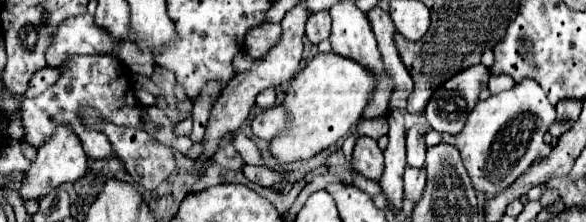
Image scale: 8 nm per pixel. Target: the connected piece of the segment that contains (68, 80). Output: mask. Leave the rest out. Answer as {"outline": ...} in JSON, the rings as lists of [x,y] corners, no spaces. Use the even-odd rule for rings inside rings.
{"outline":[[[75,55],[75,57],[69,57],[61,67],[63,67],[63,71],[53,87],[49,87],[39,97],[21,101],[19,115],[21,115],[21,127],[23,127],[23,143],[29,143],[31,147],[39,149],[43,143],[47,143],[51,139],[51,135],[55,133],[55,129],[59,125],[67,125],[79,137],[83,151],[87,155],[87,167],[89,167],[87,177],[95,179],[95,175],[89,175],[89,173],[93,173],[91,165],[99,159],[109,157],[113,153],[113,149],[107,147],[107,137],[103,137],[95,129],[87,129],[81,125],[79,117],[77,117],[79,105],[87,103],[87,105],[95,107],[107,121],[111,121],[115,125],[137,127],[137,129],[143,129],[145,105],[141,105],[135,99],[133,85],[129,85],[133,81],[131,71],[125,67],[125,63],[119,57],[111,57],[111,55],[81,57],[81,55]]]}

